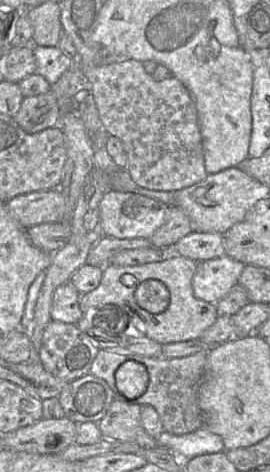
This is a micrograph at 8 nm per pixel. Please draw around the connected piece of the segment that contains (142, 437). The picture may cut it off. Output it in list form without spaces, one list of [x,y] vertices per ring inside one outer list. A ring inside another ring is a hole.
[[[114,399],[105,416],[98,422],[103,438],[135,443],[141,448],[154,449],[158,445],[142,426],[141,406]]]

